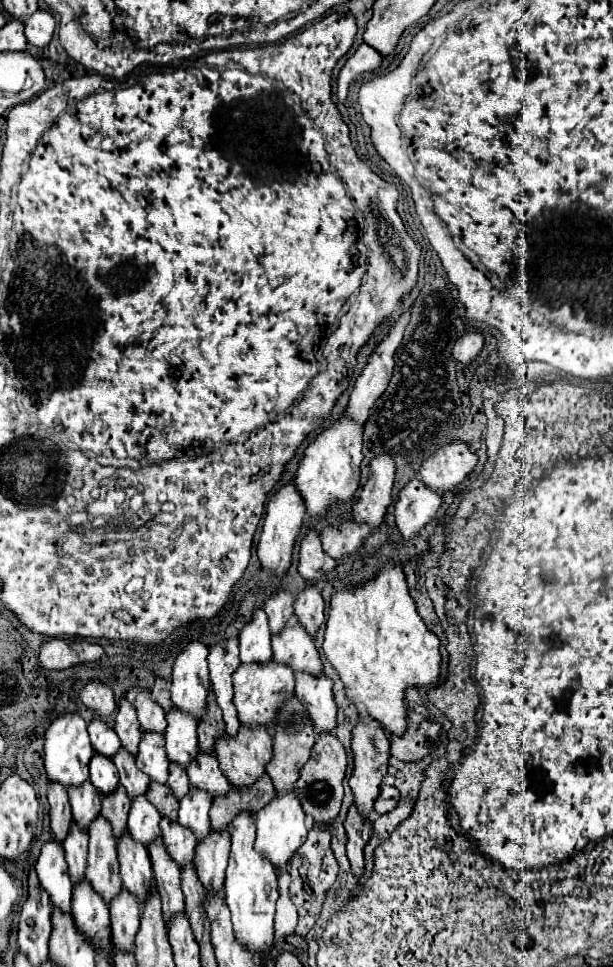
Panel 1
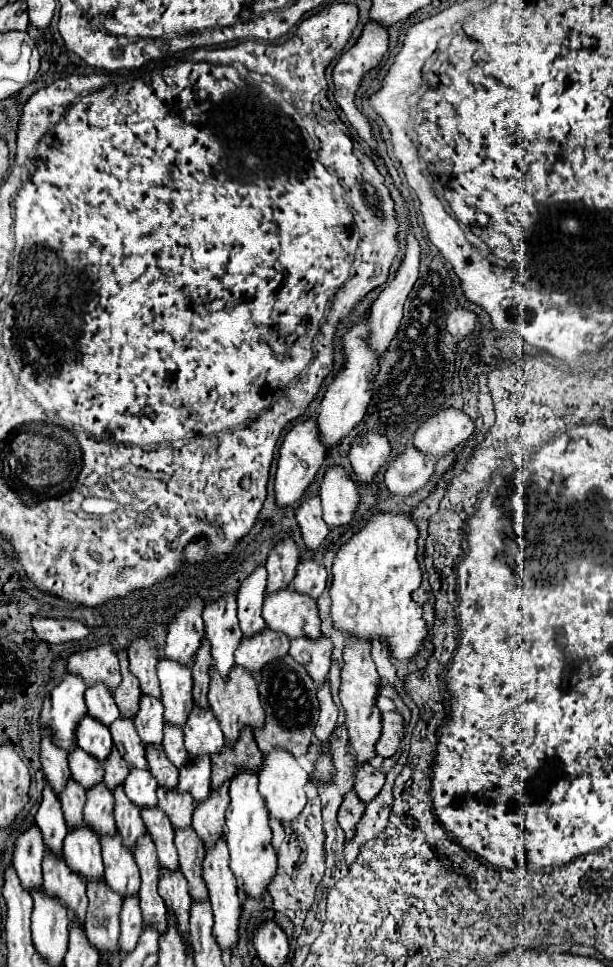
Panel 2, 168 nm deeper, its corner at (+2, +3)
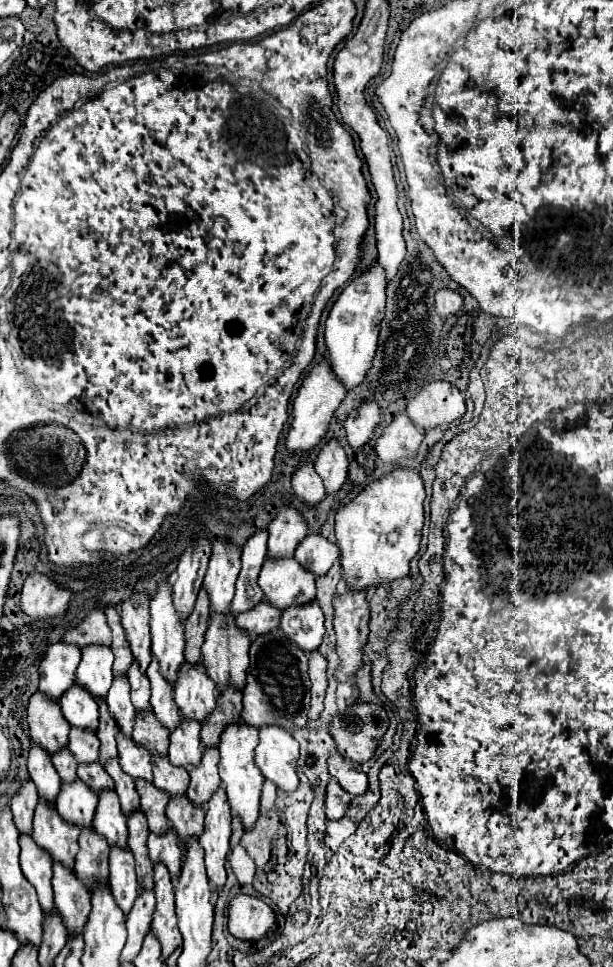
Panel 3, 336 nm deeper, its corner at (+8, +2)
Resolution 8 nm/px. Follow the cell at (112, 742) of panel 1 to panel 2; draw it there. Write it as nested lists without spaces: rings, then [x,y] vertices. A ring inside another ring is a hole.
[[[94,684],[86,690],[84,694],[86,698],[86,706],[88,706],[88,714],[96,720],[100,720],[102,724],[110,726],[118,716],[120,716],[120,710],[114,702],[114,696],[112,692],[108,690],[106,684]]]

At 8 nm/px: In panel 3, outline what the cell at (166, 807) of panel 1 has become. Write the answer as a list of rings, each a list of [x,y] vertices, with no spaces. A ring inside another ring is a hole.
[[[138,713],[136,715],[136,723],[134,723],[134,733],[132,739],[138,747],[148,749],[150,755],[160,753],[166,755],[168,753],[168,735],[166,729],[162,729],[162,725],[158,725],[158,721],[154,721],[154,713]]]

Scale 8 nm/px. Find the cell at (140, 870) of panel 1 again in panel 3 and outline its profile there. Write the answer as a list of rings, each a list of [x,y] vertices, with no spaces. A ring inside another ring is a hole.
[[[112,761],[112,765],[110,767],[104,767],[104,769],[114,779],[114,787],[116,787],[116,793],[118,793],[118,799],[120,799],[122,813],[126,817],[130,817],[140,807],[138,793],[136,793],[136,787],[134,787],[134,779],[132,777],[126,777],[126,773],[122,773],[118,761]]]

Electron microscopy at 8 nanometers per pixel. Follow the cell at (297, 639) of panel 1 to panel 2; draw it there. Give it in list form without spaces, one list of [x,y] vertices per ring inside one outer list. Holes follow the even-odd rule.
[[[280,588],[280,592],[266,594],[264,612],[268,628],[284,632],[286,636],[320,636],[320,614],[312,596],[300,596],[294,588]]]

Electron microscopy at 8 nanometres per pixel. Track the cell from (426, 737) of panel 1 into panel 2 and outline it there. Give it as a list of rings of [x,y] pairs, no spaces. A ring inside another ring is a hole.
[[[382,712],[382,734],[376,742],[376,752],[382,758],[392,756],[402,742],[404,736],[404,718],[398,712]]]

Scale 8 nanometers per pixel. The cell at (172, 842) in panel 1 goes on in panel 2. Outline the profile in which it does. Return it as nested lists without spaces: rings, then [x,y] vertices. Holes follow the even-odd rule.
[[[158,788],[158,806],[170,816],[174,828],[184,828],[192,824],[194,800],[192,796],[188,796],[188,792],[164,792],[164,788]]]

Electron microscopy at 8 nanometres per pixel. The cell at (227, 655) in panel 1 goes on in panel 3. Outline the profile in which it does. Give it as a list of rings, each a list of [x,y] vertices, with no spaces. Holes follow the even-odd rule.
[[[214,543],[210,565],[204,577],[204,589],[210,599],[210,609],[216,615],[230,617],[230,601],[240,573],[240,549],[230,543]]]

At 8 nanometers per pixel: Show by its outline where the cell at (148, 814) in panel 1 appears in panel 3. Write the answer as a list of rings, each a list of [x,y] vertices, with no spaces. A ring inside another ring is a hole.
[[[118,733],[118,763],[122,771],[134,779],[152,781],[152,763],[146,749],[136,749],[134,741]]]

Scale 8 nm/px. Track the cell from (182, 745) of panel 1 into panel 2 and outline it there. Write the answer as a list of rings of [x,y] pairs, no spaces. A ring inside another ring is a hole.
[[[164,656],[156,664],[156,674],[160,678],[162,688],[162,704],[164,704],[164,720],[174,726],[184,726],[188,712],[192,710],[192,674],[186,664],[176,664],[176,660]]]

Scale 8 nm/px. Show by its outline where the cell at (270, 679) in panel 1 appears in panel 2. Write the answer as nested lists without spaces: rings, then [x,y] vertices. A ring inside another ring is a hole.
[[[266,626],[264,632],[258,632],[256,636],[244,636],[240,640],[240,648],[234,652],[236,664],[244,666],[252,674],[258,674],[262,666],[288,654],[288,646],[288,636],[280,636],[280,632],[268,632]]]

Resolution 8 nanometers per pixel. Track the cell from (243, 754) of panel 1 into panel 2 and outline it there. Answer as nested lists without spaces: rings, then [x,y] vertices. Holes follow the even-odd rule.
[[[236,664],[232,668],[232,672],[228,672],[228,680],[220,680],[220,674],[212,666],[212,684],[210,684],[210,692],[208,692],[208,702],[220,720],[220,728],[222,728],[228,744],[236,742],[236,738],[240,736],[240,730],[246,724],[256,728],[264,722],[264,710],[262,710],[262,704],[258,700],[256,680],[250,672],[244,672],[244,668],[236,668]]]

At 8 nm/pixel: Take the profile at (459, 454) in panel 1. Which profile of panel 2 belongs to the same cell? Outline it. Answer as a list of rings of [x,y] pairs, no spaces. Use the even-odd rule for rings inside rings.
[[[446,408],[444,412],[436,412],[426,422],[420,424],[420,428],[414,432],[414,444],[424,454],[442,456],[448,450],[452,450],[454,446],[460,446],[462,442],[466,442],[472,436],[472,432],[474,432],[474,422],[472,422],[472,418],[468,414],[464,414],[458,408]]]

